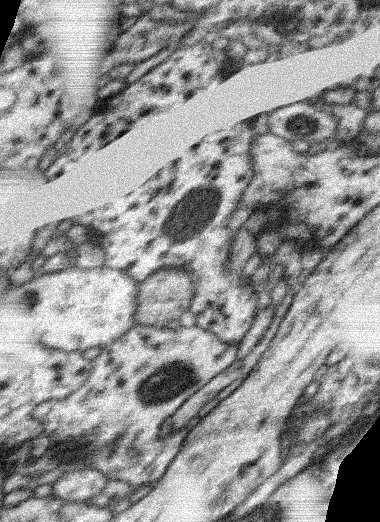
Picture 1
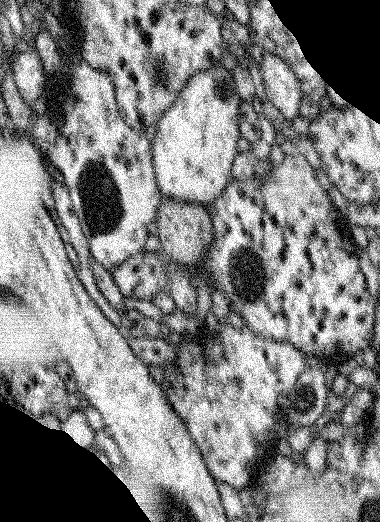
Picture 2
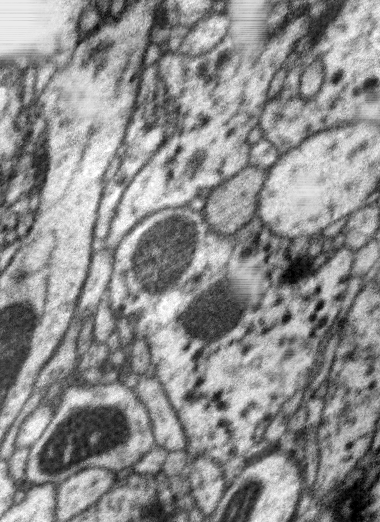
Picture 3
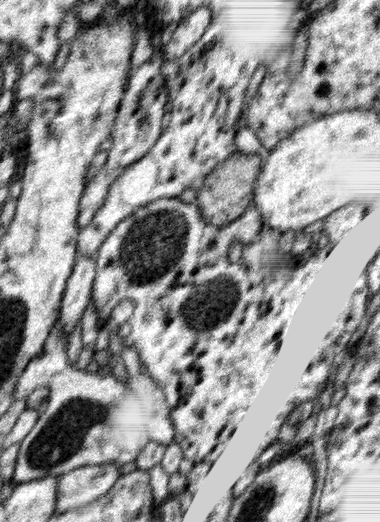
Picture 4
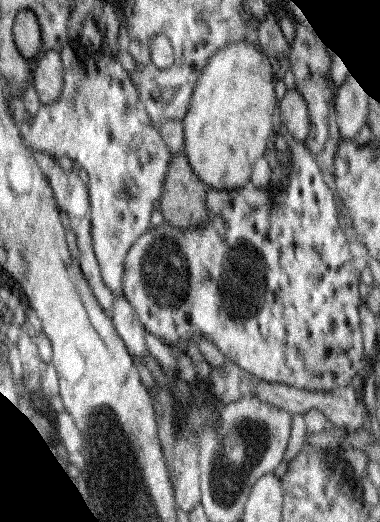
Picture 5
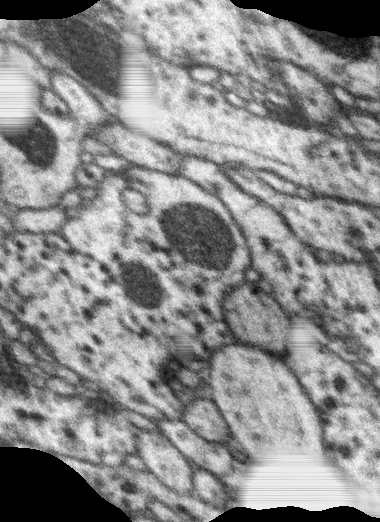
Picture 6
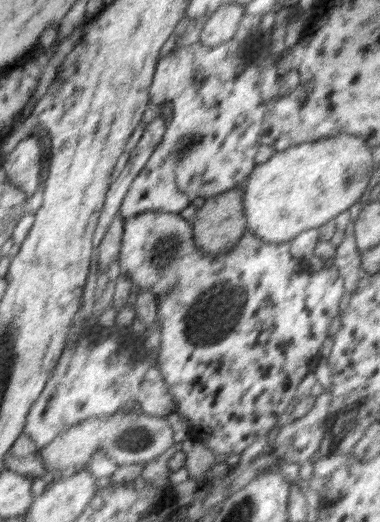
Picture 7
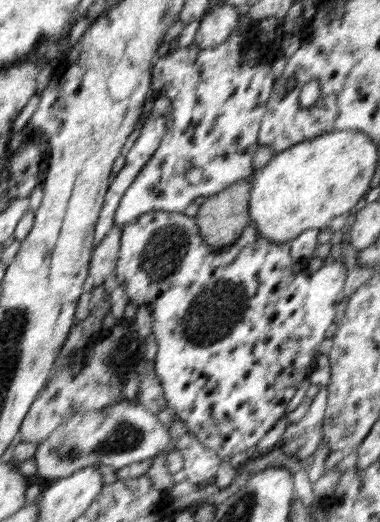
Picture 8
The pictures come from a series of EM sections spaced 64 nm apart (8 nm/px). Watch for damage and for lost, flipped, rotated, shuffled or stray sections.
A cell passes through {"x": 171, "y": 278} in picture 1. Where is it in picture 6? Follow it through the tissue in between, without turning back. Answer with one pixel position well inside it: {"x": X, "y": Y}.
{"x": 255, "y": 318}

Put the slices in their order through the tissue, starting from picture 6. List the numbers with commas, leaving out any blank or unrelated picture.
6, 4, 3, 5, 8, 7, 1, 2

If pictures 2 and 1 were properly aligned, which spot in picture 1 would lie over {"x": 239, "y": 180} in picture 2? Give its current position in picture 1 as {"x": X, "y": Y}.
{"x": 108, "y": 259}

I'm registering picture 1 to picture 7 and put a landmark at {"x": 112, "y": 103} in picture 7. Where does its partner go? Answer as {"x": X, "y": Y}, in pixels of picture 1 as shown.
{"x": 215, "y": 448}

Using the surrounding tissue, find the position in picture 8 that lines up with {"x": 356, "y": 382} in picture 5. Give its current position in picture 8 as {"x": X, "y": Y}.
{"x": 230, "y": 462}

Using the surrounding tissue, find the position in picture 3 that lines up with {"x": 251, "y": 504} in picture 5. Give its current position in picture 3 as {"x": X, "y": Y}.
{"x": 70, "y": 481}

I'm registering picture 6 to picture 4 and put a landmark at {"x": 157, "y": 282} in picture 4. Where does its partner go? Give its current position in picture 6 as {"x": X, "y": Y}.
{"x": 163, "y": 237}

